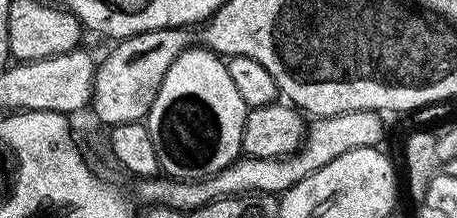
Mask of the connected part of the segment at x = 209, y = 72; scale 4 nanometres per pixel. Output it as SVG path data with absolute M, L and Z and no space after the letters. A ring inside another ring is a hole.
M194 47L179 55L171 71L167 71L147 118L151 143L155 143L155 155L159 155L164 176L175 181L205 181L236 163L243 153L241 145L250 110L228 73L228 64L217 54L204 47Z

